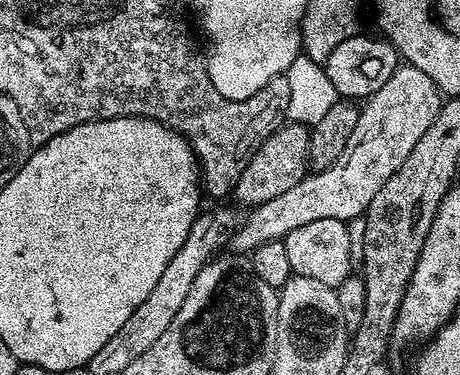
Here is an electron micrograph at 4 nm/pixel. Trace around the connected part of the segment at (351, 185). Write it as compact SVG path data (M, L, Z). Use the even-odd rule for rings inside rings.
M408 63L396 68L389 82L381 86L381 90L366 97L365 107L357 118L357 126L353 126L353 134L349 134L349 146L341 150L341 158L337 158L337 162L333 162L333 166L329 166L323 172L304 175L303 179L297 182L297 186L285 190L285 194L280 194L278 198L269 198L269 202L254 205L250 211L251 217L244 222L243 228L234 229L236 232L231 240L230 251L235 254L250 254L263 243L283 240L293 230L297 230L297 226L317 222L317 218L358 221L366 213L369 202L373 202L373 194L377 194L377 190L381 190L381 186L389 182L389 178L405 162L405 158L413 154L413 146L417 146L417 142L421 142L421 134L425 134L425 130L433 126L444 103L439 87L433 82L433 78L429 78L429 74L421 74L421 70Z

